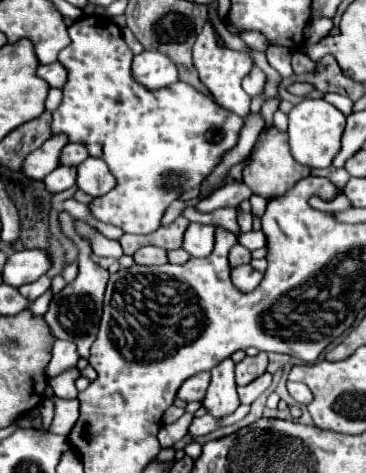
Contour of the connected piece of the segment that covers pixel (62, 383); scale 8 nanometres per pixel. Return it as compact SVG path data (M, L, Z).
M74 366L74 368L68 368L68 370L64 370L62 374L50 378L48 384L52 386L52 390L54 390L56 396L62 396L62 398L74 398L74 396L78 394L74 382L76 382L78 378L80 378L80 370Z

